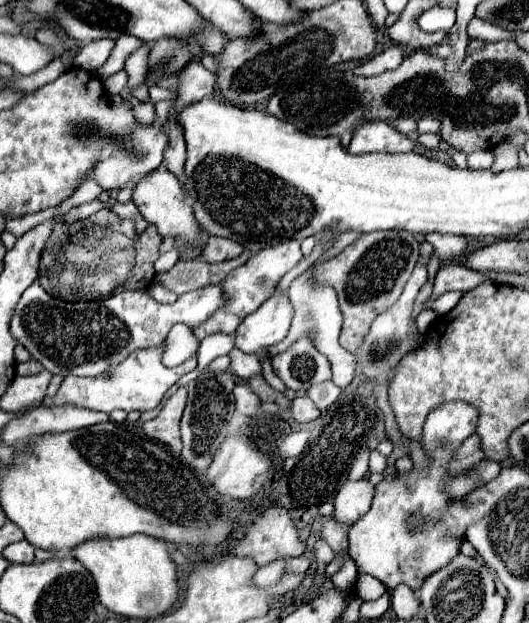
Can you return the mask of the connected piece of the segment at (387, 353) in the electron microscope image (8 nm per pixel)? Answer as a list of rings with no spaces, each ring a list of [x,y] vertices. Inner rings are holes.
[[[419,261],[411,279],[407,281],[405,285],[405,291],[403,295],[399,297],[399,301],[389,307],[385,313],[381,313],[373,325],[371,325],[371,331],[367,333],[363,345],[355,351],[355,359],[357,359],[357,369],[361,371],[361,375],[373,383],[373,393],[375,393],[375,399],[377,399],[377,407],[379,411],[383,413],[385,417],[385,433],[389,437],[391,443],[401,443],[403,447],[409,447],[409,457],[413,461],[413,465],[423,465],[425,461],[425,453],[421,451],[421,445],[417,441],[411,441],[407,439],[399,427],[397,427],[397,421],[395,421],[395,415],[393,415],[393,409],[389,407],[389,397],[387,397],[387,389],[389,389],[389,373],[391,369],[405,357],[405,353],[409,353],[413,349],[413,345],[419,343],[419,331],[417,333],[411,333],[411,315],[413,315],[413,303],[421,291],[421,287],[427,283],[429,275],[427,275],[427,267]]]

